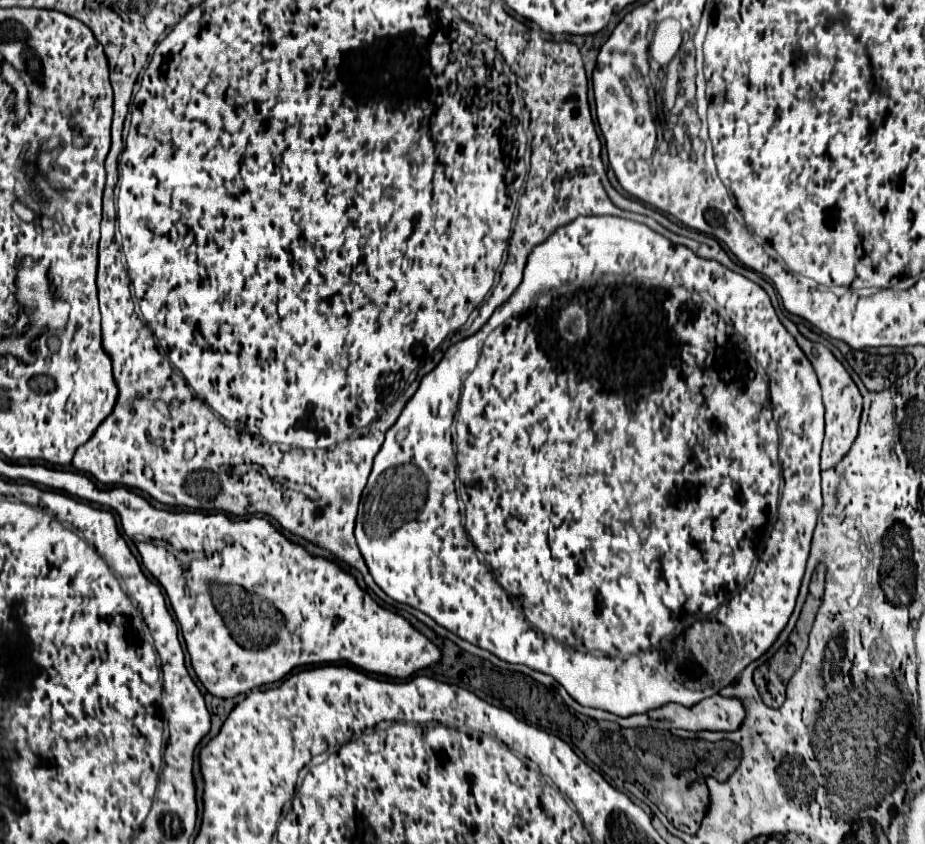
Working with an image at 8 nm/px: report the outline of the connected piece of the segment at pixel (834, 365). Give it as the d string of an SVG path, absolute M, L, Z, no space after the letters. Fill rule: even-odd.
M788 330L788 332L794 336L794 340L798 342L802 352L814 366L820 386L822 386L824 406L826 406L826 438L824 438L824 448L822 448L822 470L828 470L828 468L834 468L844 458L844 454L848 454L852 442L856 440L860 414L862 414L862 396L858 392L858 386L846 372L846 368L834 358L834 354L826 346L806 340L798 330Z

